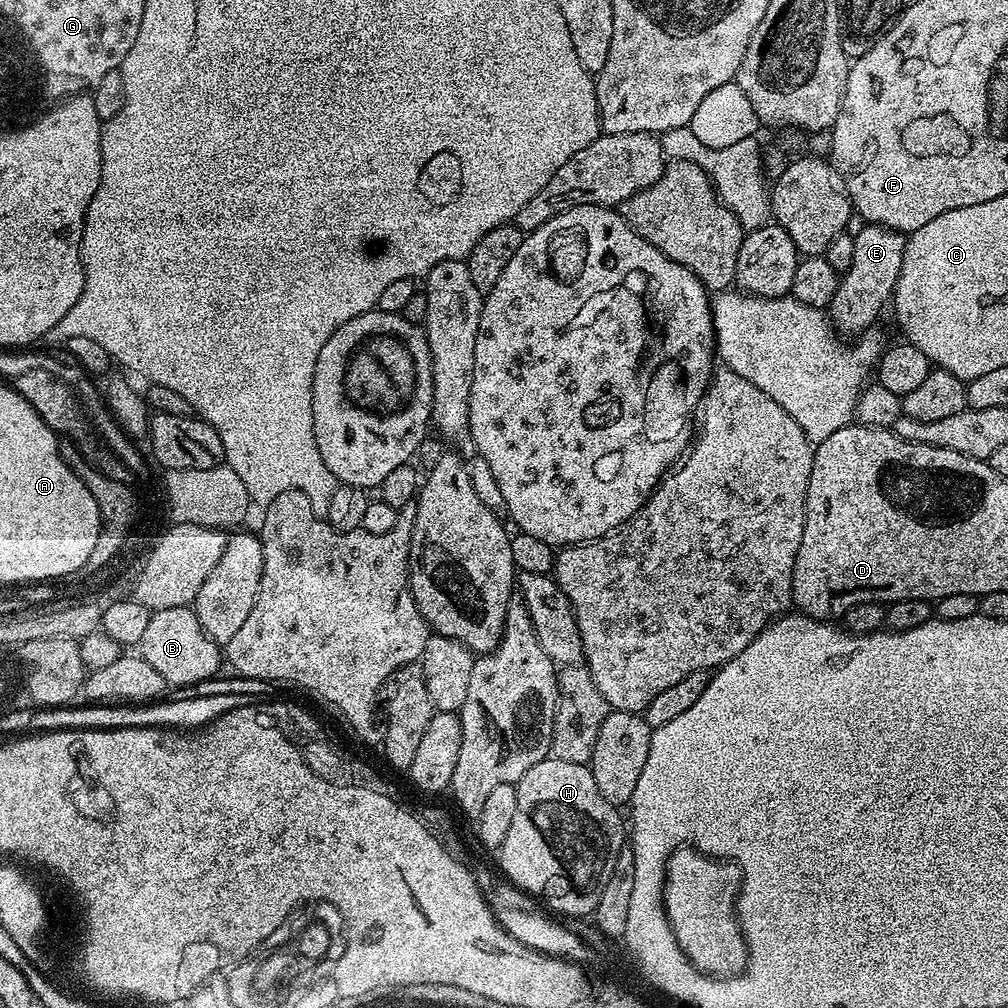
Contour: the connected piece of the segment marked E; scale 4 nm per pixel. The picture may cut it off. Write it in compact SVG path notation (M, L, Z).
M864 224L861 229L854 235L854 258L850 270L841 275L838 290L834 290L834 298L826 309L833 329L844 338L855 338L873 327L880 311L889 307L902 270L905 237L892 228L883 228L881 224Z

